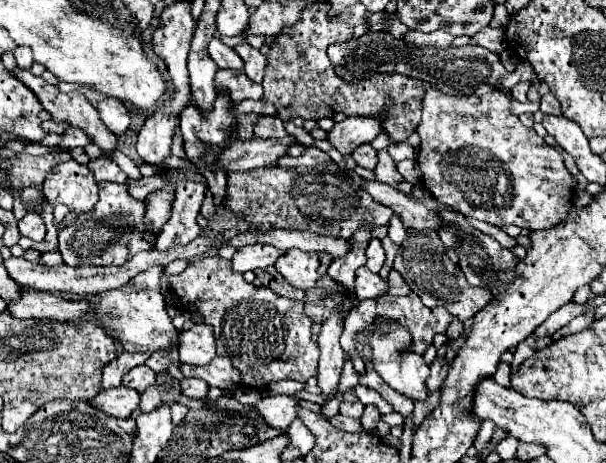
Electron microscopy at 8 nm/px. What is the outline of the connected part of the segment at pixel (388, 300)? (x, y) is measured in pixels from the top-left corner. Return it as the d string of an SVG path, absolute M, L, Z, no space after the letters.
M414 293L406 297L378 297L376 315L406 325L414 337L412 351L416 353L424 353L426 347L432 343L432 337L436 333L446 333L452 321L452 315L444 307L428 309Z

